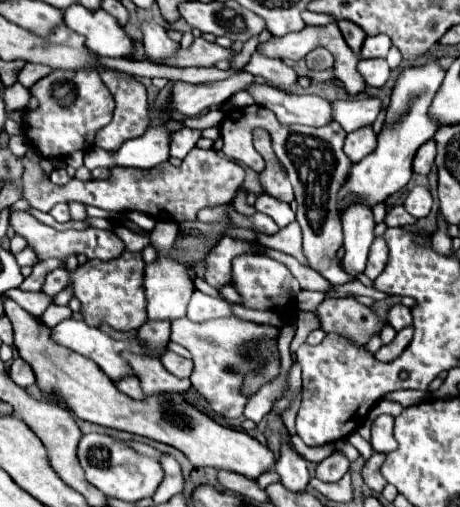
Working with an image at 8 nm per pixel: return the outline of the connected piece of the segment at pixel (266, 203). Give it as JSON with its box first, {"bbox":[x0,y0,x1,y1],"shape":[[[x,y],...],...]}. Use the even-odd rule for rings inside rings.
{"bbox":[255,192,295,228],"shape":[[[265,192],[257,196],[255,208],[257,208],[259,212],[271,216],[271,218],[277,222],[277,226],[281,226],[281,228],[295,220],[295,212],[289,208],[287,202],[281,202],[281,200],[277,200],[277,198],[265,194]]]}

